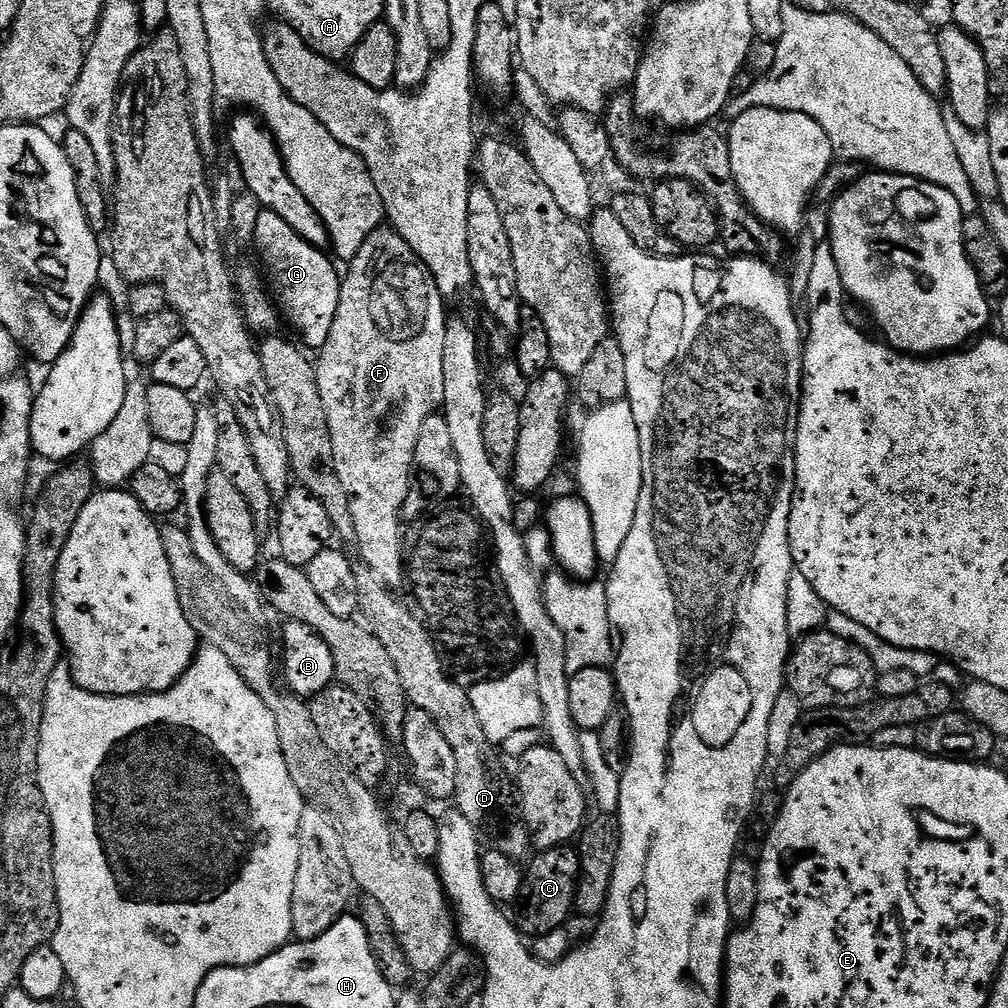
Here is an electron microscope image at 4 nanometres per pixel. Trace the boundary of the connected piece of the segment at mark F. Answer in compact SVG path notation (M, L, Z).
M381 226L362 242L358 254L347 265L348 273L343 273L340 281L340 301L338 302L338 314L334 318L334 326L330 326L330 338L326 338L326 346L319 349L315 357L316 377L318 378L318 390L322 398L322 406L326 409L326 418L330 426L330 442L334 446L334 470L338 470L338 478L342 478L342 490L346 490L350 502L350 514L354 514L354 532L356 534L355 547L360 548L359 559L370 565L376 575L385 581L401 579L402 569L406 564L406 544L400 541L400 524L402 525L402 509L406 498L410 481L414 476L416 463L416 443L418 434L422 431L422 422L426 418L437 415L443 409L446 398L446 382L442 379L442 353L446 346L446 326L449 317L444 316L444 304L446 298L438 290L430 270L414 254L414 250L400 237L390 226Z

